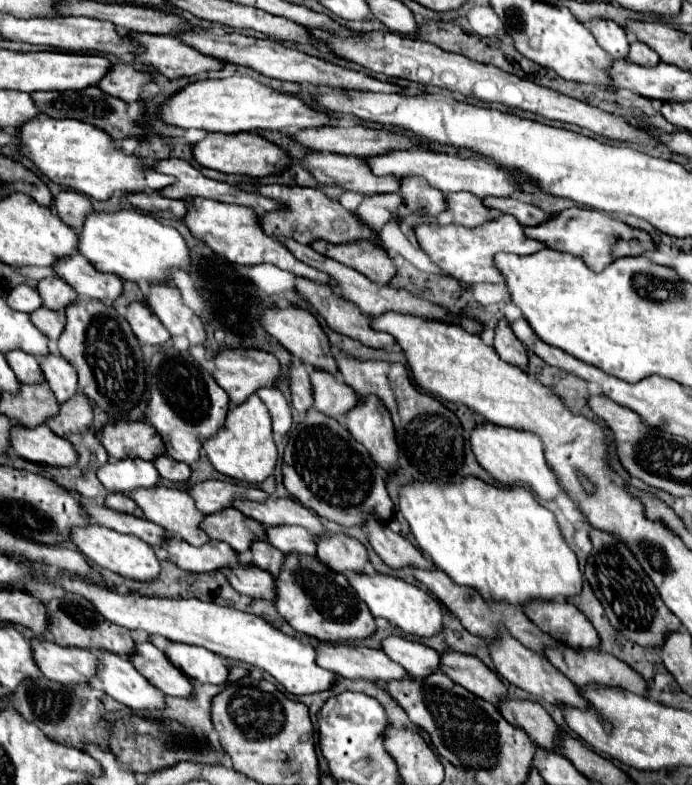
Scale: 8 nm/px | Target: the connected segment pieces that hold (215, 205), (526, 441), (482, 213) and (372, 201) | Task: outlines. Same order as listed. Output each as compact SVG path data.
M184 199L184 203L188 203L188 215L184 215L180 219L180 223L184 223L192 235L196 235L200 241L208 243L212 251L220 253L222 257L226 257L232 263L238 265L258 265L258 263L272 263L284 271L290 271L298 277L306 277L318 283L328 283L332 287L332 281L326 273L316 271L314 267L308 267L306 263L298 261L276 237L268 237L258 221L256 221L256 211L252 207L242 207L242 205L230 205L230 203L220 203L220 201L212 201L212 199Z
M484 423L484 425L474 429L474 433L470 437L470 443L472 443L472 451L474 451L476 459L478 459L478 463L500 485L504 485L504 487L526 485L542 501L552 501L552 499L556 499L556 495L566 495L564 487L560 485L560 479L556 477L556 473L552 471L552 467L548 465L548 461L544 457L544 449L542 449L540 439L534 433Z
M448 193L444 197L446 197L446 211L452 213L452 223L476 227L490 217L490 211L482 205L482 199L472 193Z
M380 193L364 197L356 209L356 217L360 217L362 225L368 225L372 231L376 231L384 223L396 219L398 205L402 205L402 199L396 193Z

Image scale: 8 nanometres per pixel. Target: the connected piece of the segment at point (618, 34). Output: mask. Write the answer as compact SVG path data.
M596 19L592 21L592 35L596 37L598 45L612 57L612 59L620 59L620 57L628 57L628 49L630 43L626 39L626 31L614 23L614 21L606 21L606 19Z

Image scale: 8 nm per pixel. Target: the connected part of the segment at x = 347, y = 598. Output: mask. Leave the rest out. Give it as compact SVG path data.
M286 555L284 567L276 577L278 613L298 631L316 637L324 643L338 643L350 639L368 639L376 633L376 621L370 609L356 597L352 585L342 573L330 571L318 557L308 555Z

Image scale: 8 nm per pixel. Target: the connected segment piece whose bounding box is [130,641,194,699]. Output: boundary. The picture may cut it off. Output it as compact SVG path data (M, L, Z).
M150 641L138 643L136 653L130 657L130 661L140 673L144 673L144 677L148 677L152 685L156 685L166 695L182 699L192 697L194 693L192 681L184 677L184 673L180 673L180 669L176 669L168 661L168 657L162 651L158 651Z

